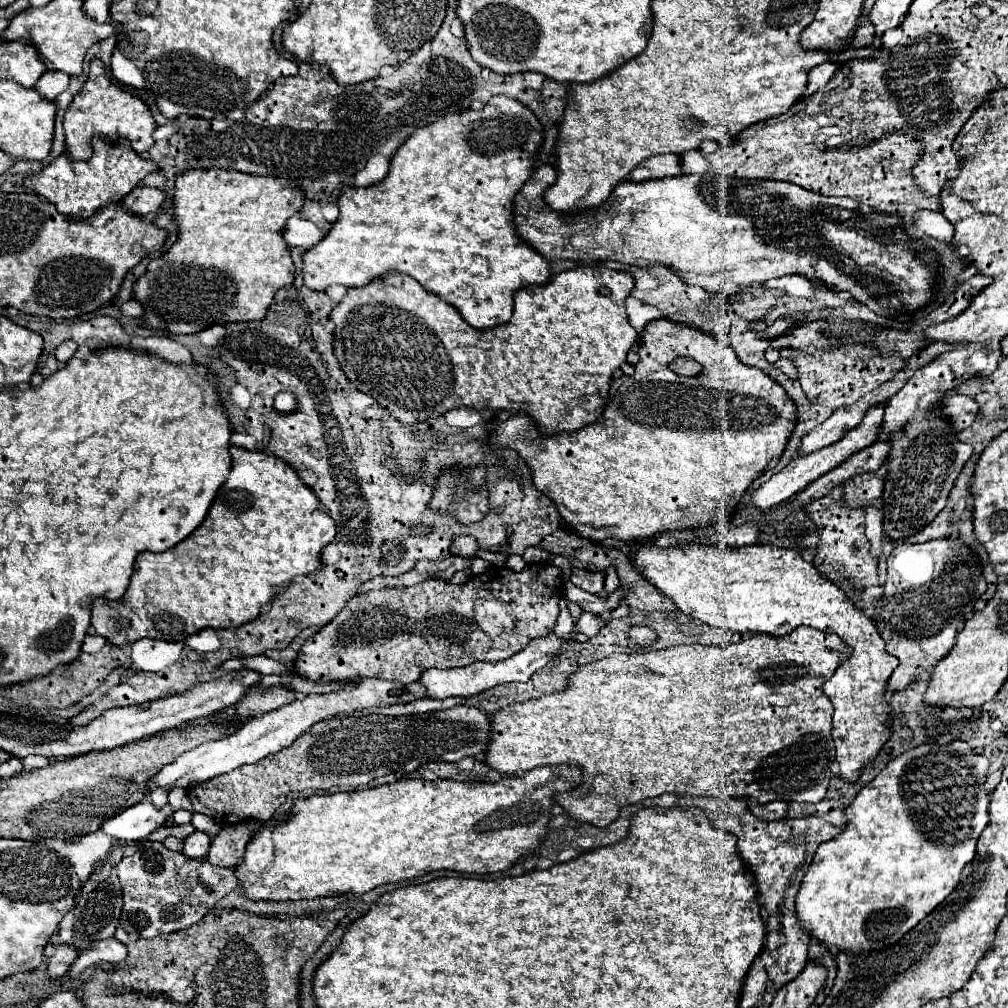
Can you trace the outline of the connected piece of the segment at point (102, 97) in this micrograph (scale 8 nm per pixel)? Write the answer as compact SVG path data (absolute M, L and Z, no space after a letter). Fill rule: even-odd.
M101 60L91 62L91 70L87 76L87 82L79 90L79 94L73 98L65 112L63 120L65 128L65 148L67 156L75 160L89 160L91 158L91 138L101 136L111 144L117 144L119 140L127 138L137 154L149 150L153 146L153 130L157 128L155 118L151 116L149 108L133 94L125 92L117 84L111 82L111 78L105 74L105 66Z

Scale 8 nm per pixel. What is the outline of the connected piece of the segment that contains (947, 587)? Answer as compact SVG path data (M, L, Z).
M929 540L925 544L899 544L887 558L887 582L885 592L875 606L875 624L881 630L881 638L887 644L887 652L899 658L899 666L891 674L885 694L895 694L913 684L923 672L931 672L935 664L949 654L955 646L955 636L967 614L973 612L973 604L987 590L985 578L981 574L981 564L977 556L961 540Z

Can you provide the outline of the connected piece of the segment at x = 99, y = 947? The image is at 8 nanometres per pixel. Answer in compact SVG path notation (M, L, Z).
M109 938L109 940L99 940L95 942L93 946L89 946L87 950L83 950L83 954L79 954L79 958L75 960L75 964L71 966L71 970L67 972L67 980L75 980L81 972L85 972L89 966L95 966L95 964L101 964L101 962L111 962L111 964L117 964L121 960L125 960L127 956L127 948L125 944L117 942L115 938Z

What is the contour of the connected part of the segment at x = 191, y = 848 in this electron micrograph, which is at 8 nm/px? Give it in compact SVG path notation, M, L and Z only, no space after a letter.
M197 830L197 832L193 832L191 836L185 838L183 854L187 858L203 858L203 856L207 856L209 846L211 846L211 836L207 832Z

